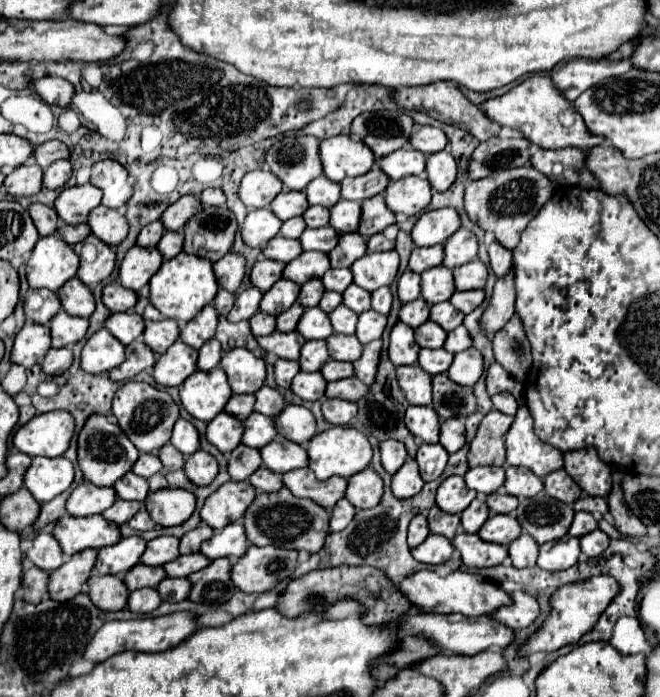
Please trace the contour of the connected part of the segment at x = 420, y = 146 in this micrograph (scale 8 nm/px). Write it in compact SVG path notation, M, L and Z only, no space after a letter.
M419 126L415 130L415 134L411 134L409 146L423 152L423 154L433 154L433 152L439 152L439 150L443 150L447 146L447 138L445 138L441 128Z

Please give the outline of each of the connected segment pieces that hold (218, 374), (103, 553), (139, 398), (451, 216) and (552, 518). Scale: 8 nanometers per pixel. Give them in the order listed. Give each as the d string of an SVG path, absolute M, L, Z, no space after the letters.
M217 366L209 372L197 370L179 386L181 406L197 420L213 420L227 400L231 398L231 388L223 370Z
M139 536L121 538L113 546L99 548L95 572L125 576L127 570L131 570L139 562L139 556L143 554L143 550L145 550L145 540L139 538Z
M125 382L113 398L113 414L121 430L141 452L155 452L169 442L173 424L179 418L179 404L165 390L157 390L145 382Z
M439 208L419 216L411 230L415 246L435 246L443 244L455 230L459 230L459 214L453 208Z
M543 494L523 498L513 514L519 520L521 528L533 536L537 544L545 544L549 540L559 540L569 532L575 510L571 504Z

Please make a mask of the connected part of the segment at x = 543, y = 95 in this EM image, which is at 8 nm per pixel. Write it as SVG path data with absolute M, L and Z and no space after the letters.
M533 74L515 88L511 88L507 94L499 98L491 98L479 104L483 114L497 122L499 126L509 126L513 130L519 130L531 144L539 148L567 148L575 146L581 150L589 150L603 142L603 138L591 134L581 118L581 114L569 104L563 94L551 84L549 76Z

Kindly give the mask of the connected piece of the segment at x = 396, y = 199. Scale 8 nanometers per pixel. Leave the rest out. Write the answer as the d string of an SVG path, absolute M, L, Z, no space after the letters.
M407 176L395 180L385 190L387 208L403 216L415 216L423 212L429 200L431 200L431 186L421 176Z

